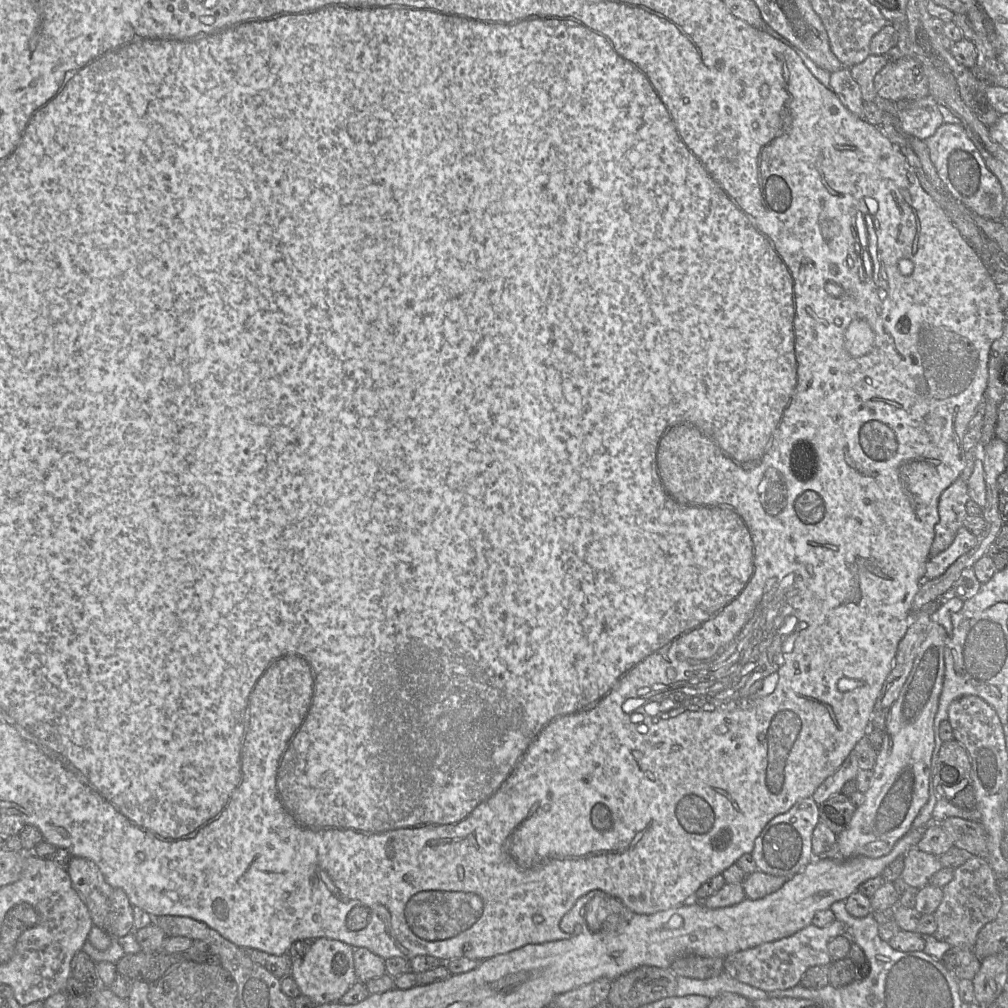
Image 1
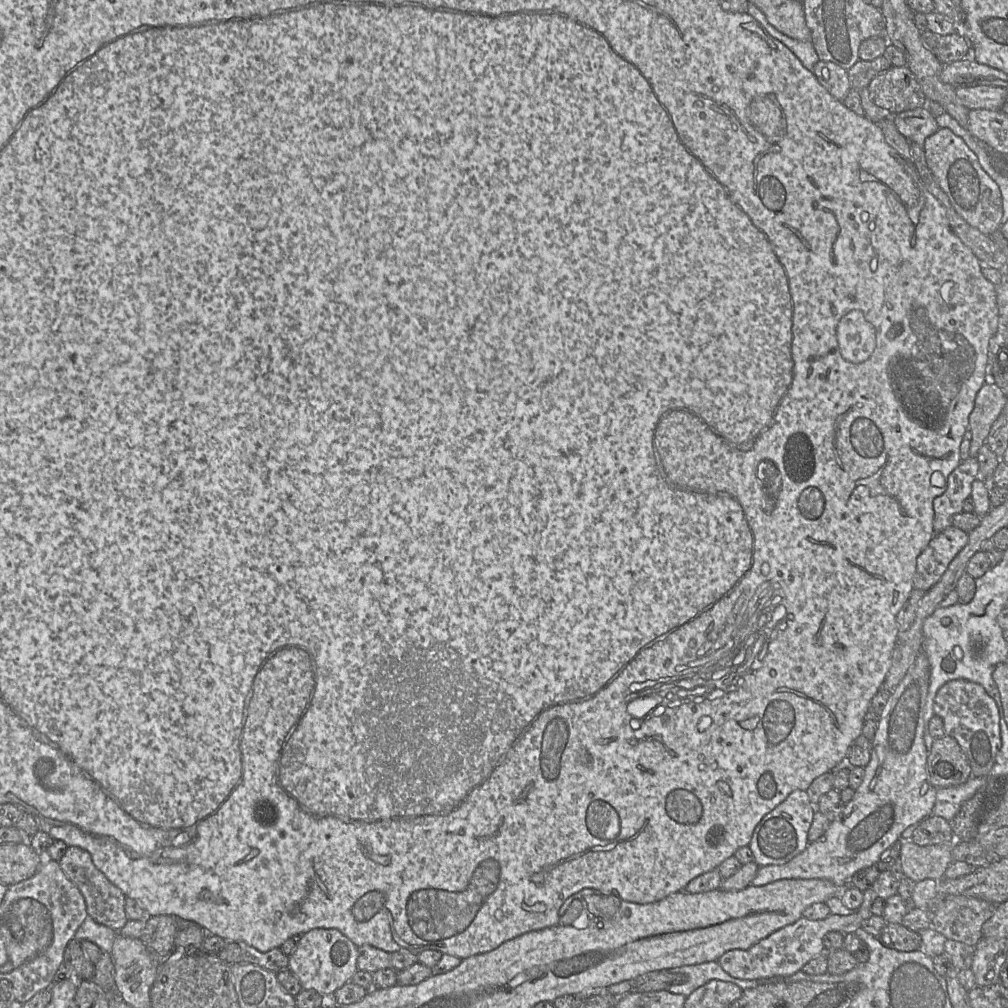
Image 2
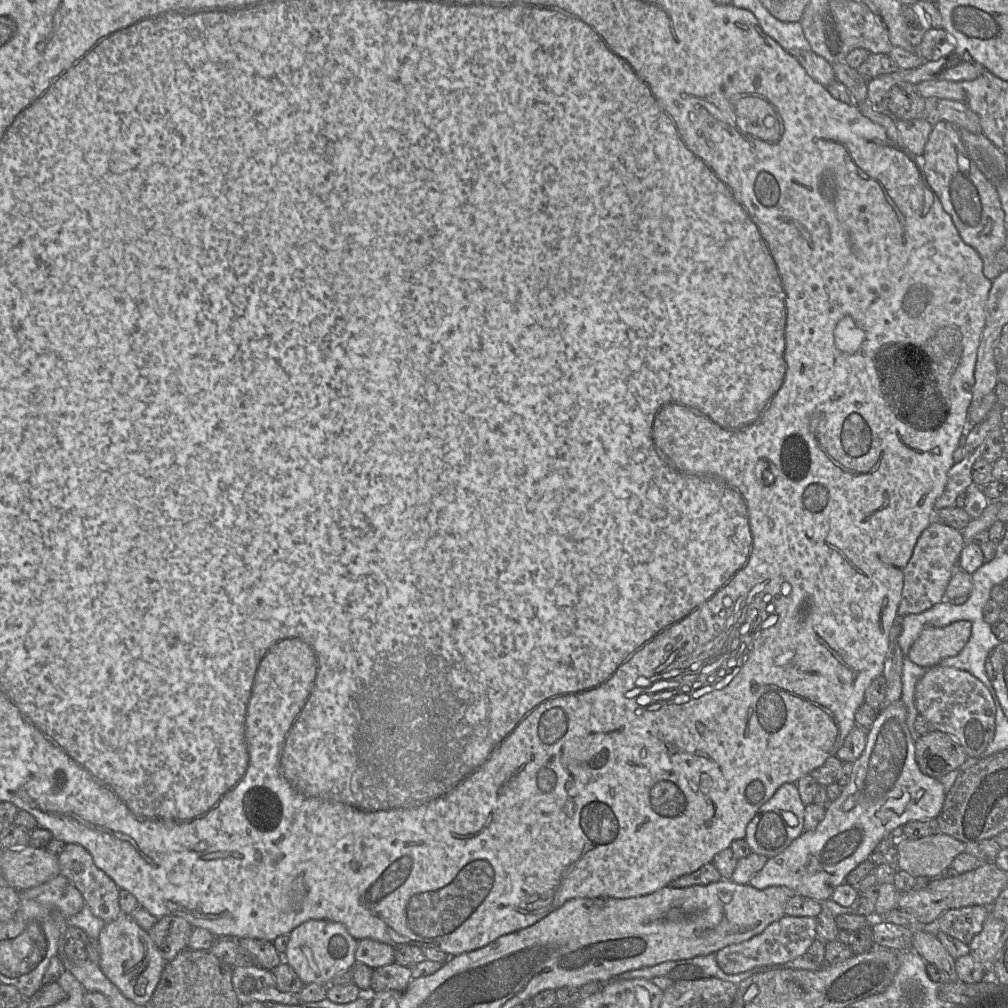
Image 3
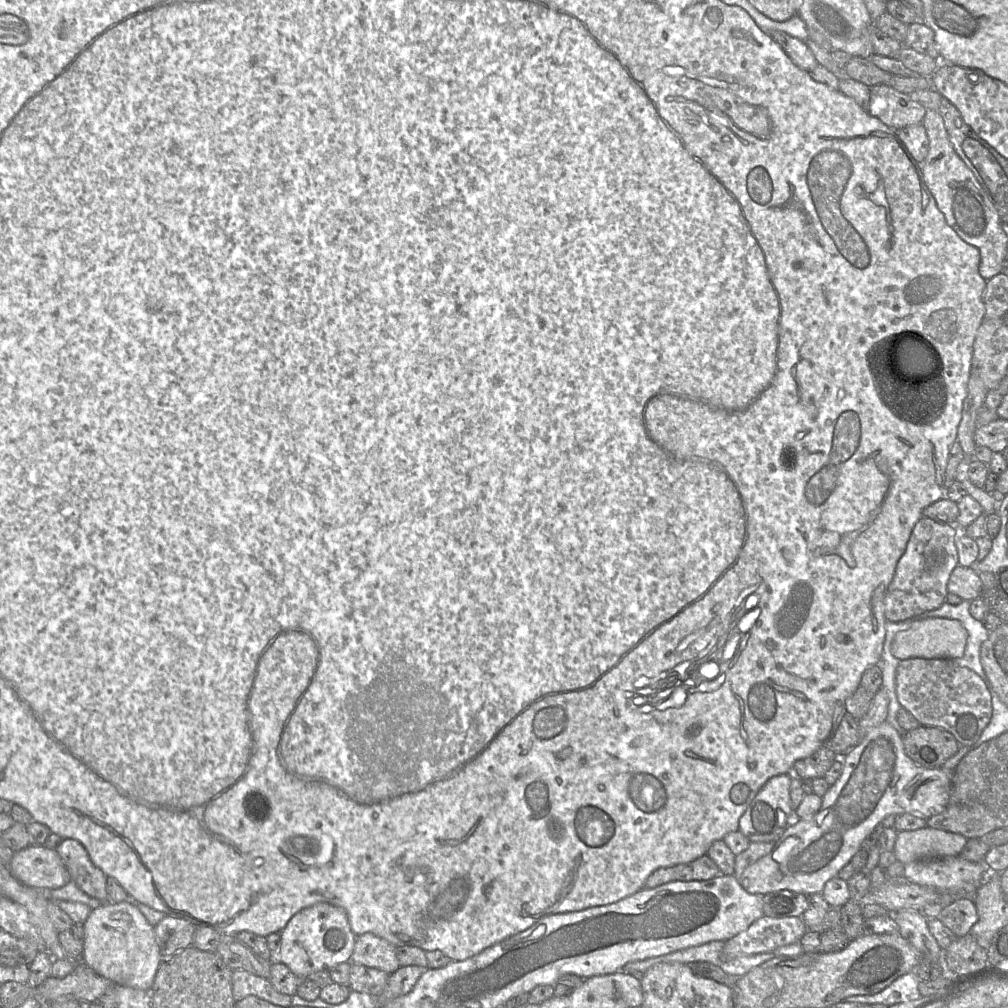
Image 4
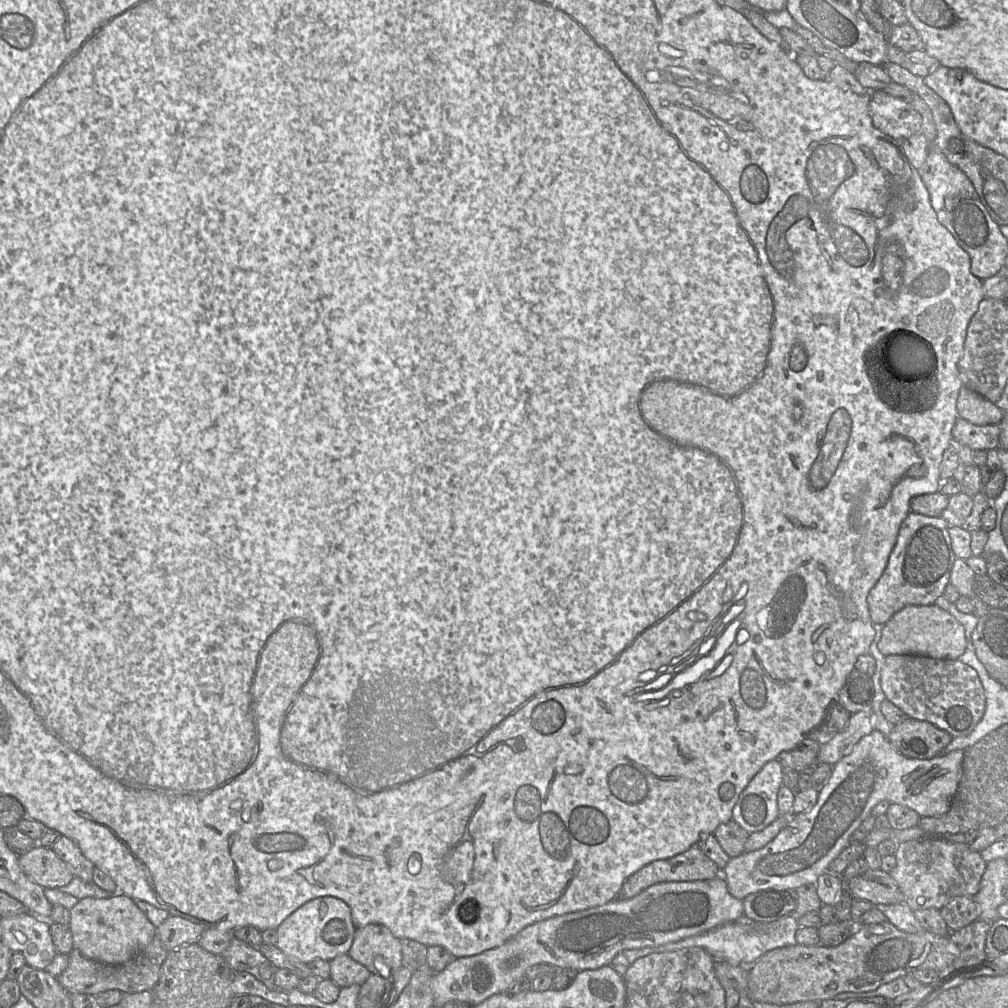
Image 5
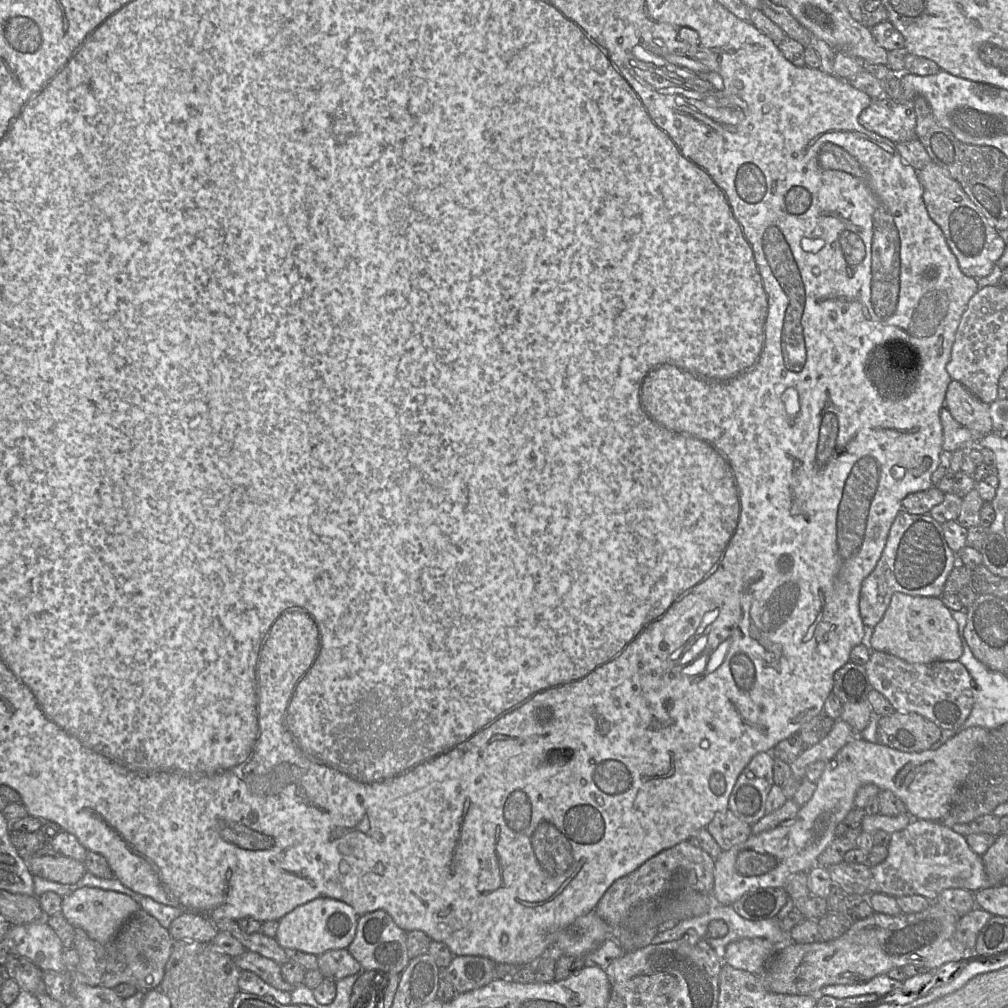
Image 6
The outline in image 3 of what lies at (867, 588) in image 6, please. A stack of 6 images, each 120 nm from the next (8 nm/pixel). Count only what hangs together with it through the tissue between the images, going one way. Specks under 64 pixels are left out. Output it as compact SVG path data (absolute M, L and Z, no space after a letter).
M934 520L920 534L913 554L904 568L904 580L898 616L918 614L945 601L945 591L950 578L958 566L960 552L965 546L963 533L951 526Z

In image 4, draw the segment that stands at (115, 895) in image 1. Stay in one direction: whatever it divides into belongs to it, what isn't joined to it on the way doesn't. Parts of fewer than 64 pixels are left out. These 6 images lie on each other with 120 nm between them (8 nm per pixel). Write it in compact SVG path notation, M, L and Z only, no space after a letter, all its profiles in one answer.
M64 839L55 849L71 880L87 895L107 901L106 876L90 860L84 846L74 839Z

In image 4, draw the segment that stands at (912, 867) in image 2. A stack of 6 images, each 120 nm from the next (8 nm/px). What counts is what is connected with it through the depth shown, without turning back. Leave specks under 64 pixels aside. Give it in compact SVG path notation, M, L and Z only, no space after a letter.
M925 827L897 833L894 854L907 864L924 859L958 856L967 843L961 834Z

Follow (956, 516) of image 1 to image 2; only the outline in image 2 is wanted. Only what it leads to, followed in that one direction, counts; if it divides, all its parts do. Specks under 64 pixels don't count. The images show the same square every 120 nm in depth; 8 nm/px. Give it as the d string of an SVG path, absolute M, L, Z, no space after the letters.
M969 457L949 474L946 490L933 500L934 535L952 526L955 514L963 512L963 502L971 496L972 483L978 478L977 457Z

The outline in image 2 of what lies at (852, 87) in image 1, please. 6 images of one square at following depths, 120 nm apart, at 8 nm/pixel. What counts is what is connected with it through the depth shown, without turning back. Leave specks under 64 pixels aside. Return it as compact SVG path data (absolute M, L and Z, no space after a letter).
M819 60L812 73L817 81L839 102L842 102L851 89L847 70L833 62Z

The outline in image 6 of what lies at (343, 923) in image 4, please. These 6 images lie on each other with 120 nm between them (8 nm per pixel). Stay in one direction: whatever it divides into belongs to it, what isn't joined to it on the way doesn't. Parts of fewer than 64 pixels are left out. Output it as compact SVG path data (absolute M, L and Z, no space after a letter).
M318 897L299 905L278 920L276 941L284 949L320 955L334 949L348 948L355 937L359 915L344 901Z

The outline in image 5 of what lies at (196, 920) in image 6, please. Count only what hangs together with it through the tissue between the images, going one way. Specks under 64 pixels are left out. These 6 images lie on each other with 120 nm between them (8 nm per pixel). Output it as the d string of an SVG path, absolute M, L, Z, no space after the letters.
M170 915L156 927L156 936L170 952L183 945L197 943L205 928L202 924L186 918Z

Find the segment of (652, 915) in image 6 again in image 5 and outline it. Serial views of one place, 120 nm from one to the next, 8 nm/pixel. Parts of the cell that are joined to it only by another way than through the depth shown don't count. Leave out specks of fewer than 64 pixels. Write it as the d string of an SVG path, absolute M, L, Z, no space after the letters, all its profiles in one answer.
M698 845L671 858L651 862L628 877L615 899L633 898L648 887L675 881L703 881L718 877L721 870Z

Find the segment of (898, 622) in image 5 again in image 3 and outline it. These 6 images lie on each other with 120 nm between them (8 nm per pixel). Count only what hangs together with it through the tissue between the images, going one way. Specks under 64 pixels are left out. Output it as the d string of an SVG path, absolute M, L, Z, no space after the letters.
M967 620L955 621L943 627L925 628L911 645L907 657L913 663L929 668L959 654L970 635L971 623Z

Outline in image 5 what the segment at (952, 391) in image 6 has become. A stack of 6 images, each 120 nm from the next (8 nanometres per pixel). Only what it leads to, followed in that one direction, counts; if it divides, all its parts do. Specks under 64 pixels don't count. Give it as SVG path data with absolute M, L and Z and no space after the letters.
M962 386L957 399L958 417L975 424L998 424L1004 412L997 405Z

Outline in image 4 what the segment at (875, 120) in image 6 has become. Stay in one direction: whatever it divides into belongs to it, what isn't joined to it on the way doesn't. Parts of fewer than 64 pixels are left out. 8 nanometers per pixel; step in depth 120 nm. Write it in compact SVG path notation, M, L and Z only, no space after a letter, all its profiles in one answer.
M884 83L870 88L868 113L893 130L898 130L920 124L926 108L912 100L909 94Z

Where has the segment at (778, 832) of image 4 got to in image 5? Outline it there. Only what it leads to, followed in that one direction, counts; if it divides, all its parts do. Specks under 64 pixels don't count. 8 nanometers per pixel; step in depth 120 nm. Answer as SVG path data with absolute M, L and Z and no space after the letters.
M777 759L765 763L740 794L732 819L750 834L760 831L779 816L777 796L783 768Z

